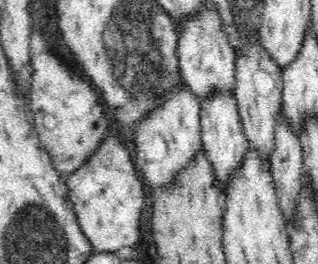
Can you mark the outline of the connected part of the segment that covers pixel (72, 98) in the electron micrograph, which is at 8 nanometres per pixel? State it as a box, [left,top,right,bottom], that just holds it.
[29,52,109,175]

